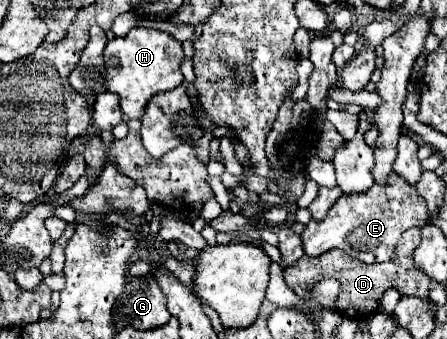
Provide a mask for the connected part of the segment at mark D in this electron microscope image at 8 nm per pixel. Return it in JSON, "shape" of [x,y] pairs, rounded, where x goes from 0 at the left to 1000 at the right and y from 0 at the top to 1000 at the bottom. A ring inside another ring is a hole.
{"shape":[[[935,673],[904,684],[899,702],[890,708],[890,726],[886,726],[877,767],[855,773],[855,779],[817,779],[754,732],[707,761],[680,752],[667,779],[658,779],[653,791],[644,791],[635,802],[635,826],[640,826],[644,850],[653,850],[667,873],[680,873],[680,867],[689,873],[694,867],[689,850],[711,838],[716,826],[752,820],[765,850],[761,850],[756,879],[743,891],[743,909],[752,909],[756,920],[765,920],[779,938],[823,944],[850,909],[850,885],[868,850],[886,850],[899,873],[935,873],[935,879],[957,873],[957,850],[962,850],[957,814],[949,814],[944,802],[922,791],[922,743],[931,737],[935,714],[940,714],[940,678]]]}

